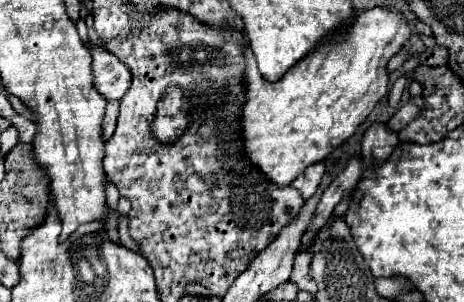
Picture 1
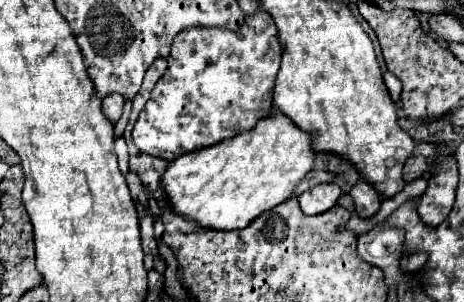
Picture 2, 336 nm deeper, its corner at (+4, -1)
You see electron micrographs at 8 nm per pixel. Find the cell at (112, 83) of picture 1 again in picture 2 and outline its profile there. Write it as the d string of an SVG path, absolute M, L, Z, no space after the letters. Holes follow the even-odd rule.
M108 94L102 100L102 110L112 122L118 122L118 118L122 114L122 106L124 106L124 98L120 94Z

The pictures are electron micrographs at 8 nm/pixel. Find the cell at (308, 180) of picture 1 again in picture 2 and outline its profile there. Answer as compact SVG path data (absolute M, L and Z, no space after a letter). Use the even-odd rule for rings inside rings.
M318 184L318 186L302 192L298 196L298 202L300 202L300 208L304 214L314 216L314 214L322 214L322 212L330 210L332 206L336 206L340 192L342 190L336 184Z

